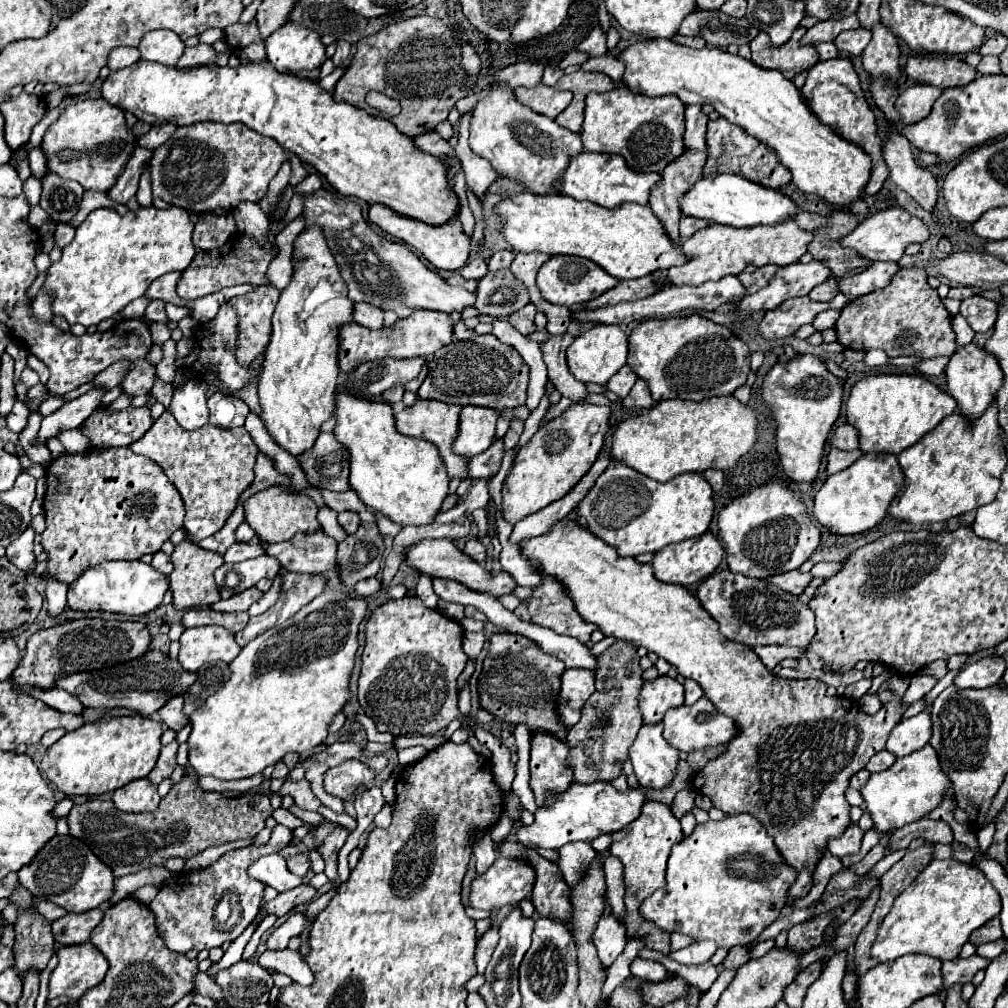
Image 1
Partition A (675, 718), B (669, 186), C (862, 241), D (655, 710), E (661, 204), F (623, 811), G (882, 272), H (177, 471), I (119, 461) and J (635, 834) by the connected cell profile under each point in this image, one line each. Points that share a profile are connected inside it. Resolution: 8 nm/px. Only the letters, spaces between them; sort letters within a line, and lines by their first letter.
A
B E
C
D
F
G
H
I
J

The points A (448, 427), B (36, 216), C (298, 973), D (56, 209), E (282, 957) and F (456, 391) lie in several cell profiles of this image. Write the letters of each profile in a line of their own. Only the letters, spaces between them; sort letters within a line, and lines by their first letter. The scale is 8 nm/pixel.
A
B
C E
D
F

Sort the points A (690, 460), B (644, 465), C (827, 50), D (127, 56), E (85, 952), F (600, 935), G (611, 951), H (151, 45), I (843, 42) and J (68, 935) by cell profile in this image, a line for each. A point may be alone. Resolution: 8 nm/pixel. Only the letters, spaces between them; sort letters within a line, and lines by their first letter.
A B
C
D
E
F G
H
I
J

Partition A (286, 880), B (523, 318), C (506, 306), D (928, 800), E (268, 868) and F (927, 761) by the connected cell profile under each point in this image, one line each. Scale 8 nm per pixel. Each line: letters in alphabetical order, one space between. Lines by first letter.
A E
B
C
D F

